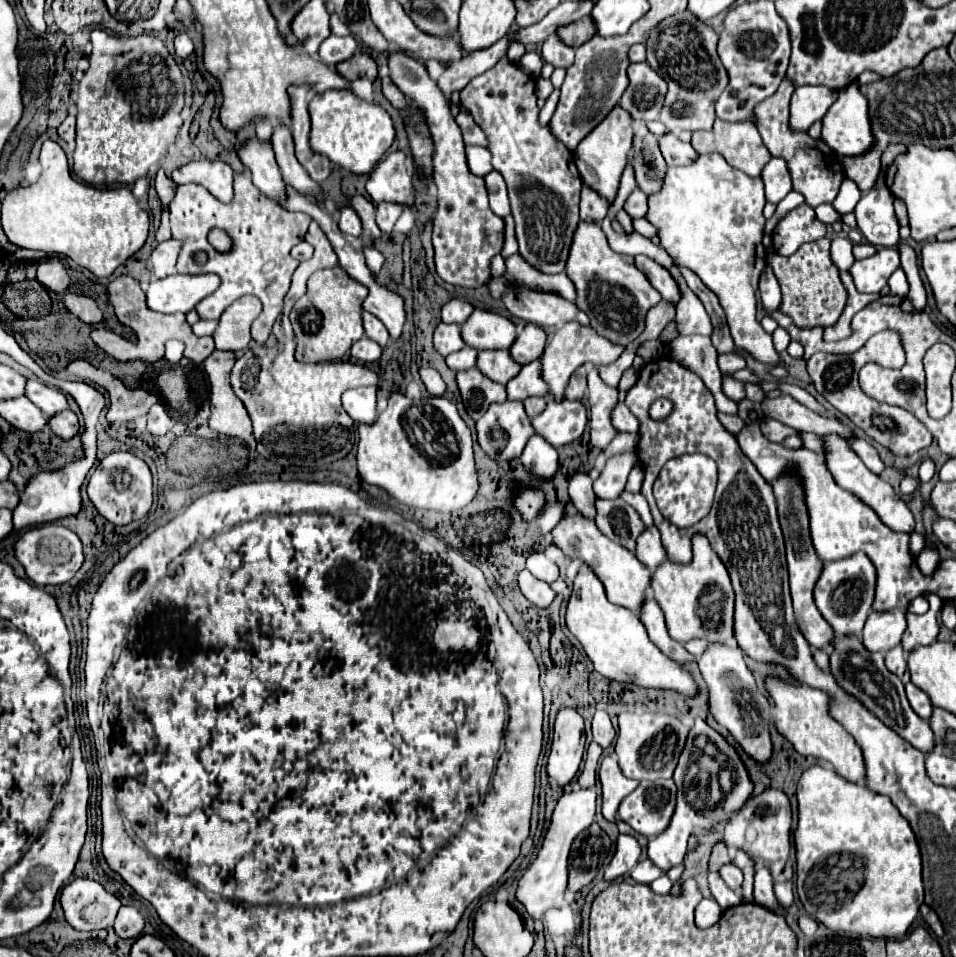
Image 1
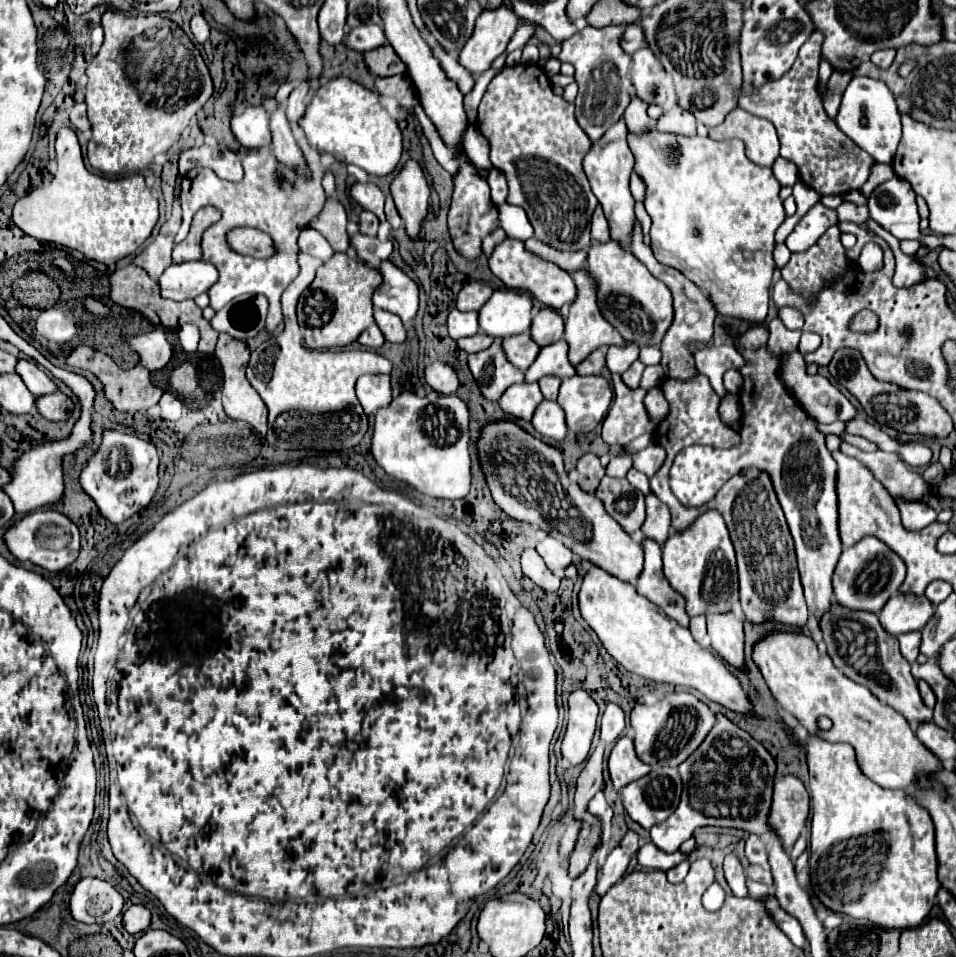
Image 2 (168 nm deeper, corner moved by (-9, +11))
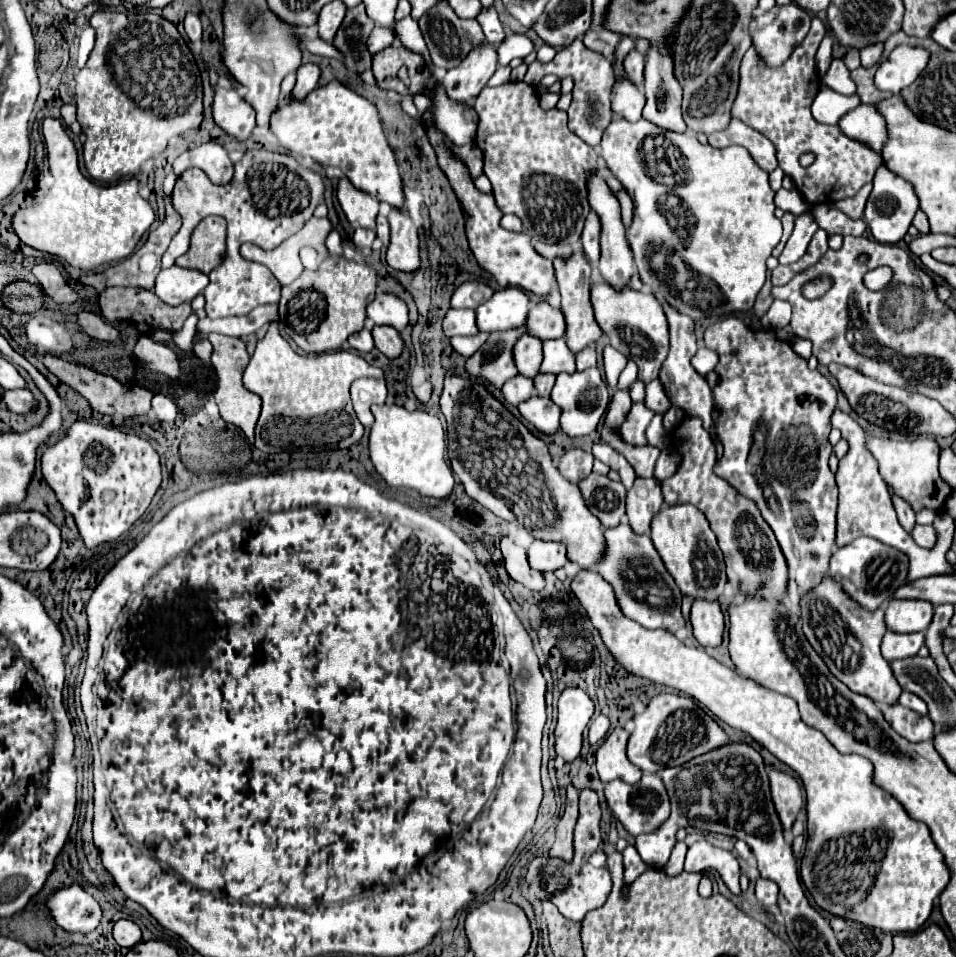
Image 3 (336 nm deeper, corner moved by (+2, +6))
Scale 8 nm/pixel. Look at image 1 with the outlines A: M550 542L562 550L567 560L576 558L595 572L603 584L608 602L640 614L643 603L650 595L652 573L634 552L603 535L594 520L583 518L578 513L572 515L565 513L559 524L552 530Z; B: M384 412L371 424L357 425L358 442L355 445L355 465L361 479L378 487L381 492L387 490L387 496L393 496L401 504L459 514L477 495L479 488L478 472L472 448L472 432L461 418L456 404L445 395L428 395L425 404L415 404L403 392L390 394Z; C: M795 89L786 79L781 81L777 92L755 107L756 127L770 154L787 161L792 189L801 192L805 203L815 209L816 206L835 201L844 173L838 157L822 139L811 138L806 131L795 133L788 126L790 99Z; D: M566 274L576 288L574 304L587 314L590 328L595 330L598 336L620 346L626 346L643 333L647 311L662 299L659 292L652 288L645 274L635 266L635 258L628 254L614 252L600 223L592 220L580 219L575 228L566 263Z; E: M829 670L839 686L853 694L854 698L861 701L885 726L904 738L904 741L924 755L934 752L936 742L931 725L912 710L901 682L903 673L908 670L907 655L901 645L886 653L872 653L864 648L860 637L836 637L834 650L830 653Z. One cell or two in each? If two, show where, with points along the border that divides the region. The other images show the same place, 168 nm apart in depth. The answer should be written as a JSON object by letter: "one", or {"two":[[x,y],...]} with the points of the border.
{"A":"one","B":"one","C":"one","D":"one","E":{"two":[[884,653],[884,665],[900,677]]}}

